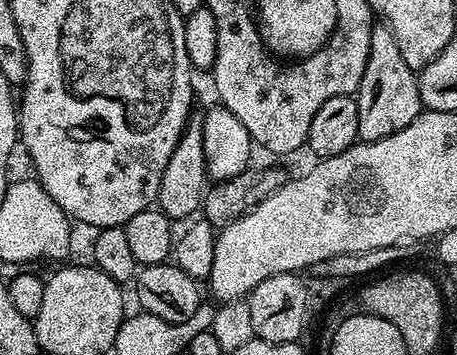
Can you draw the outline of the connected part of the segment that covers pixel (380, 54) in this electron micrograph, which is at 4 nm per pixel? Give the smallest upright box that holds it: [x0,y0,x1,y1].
[356,22,424,142]

